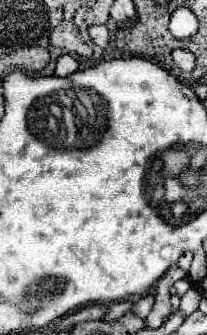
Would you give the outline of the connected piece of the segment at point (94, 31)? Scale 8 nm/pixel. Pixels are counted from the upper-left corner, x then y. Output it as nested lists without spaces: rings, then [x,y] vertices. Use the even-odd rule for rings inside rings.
[[[91,26],[89,34],[91,34],[91,38],[93,38],[93,42],[97,46],[107,48],[107,44],[109,44],[109,30],[107,30],[107,26]]]

